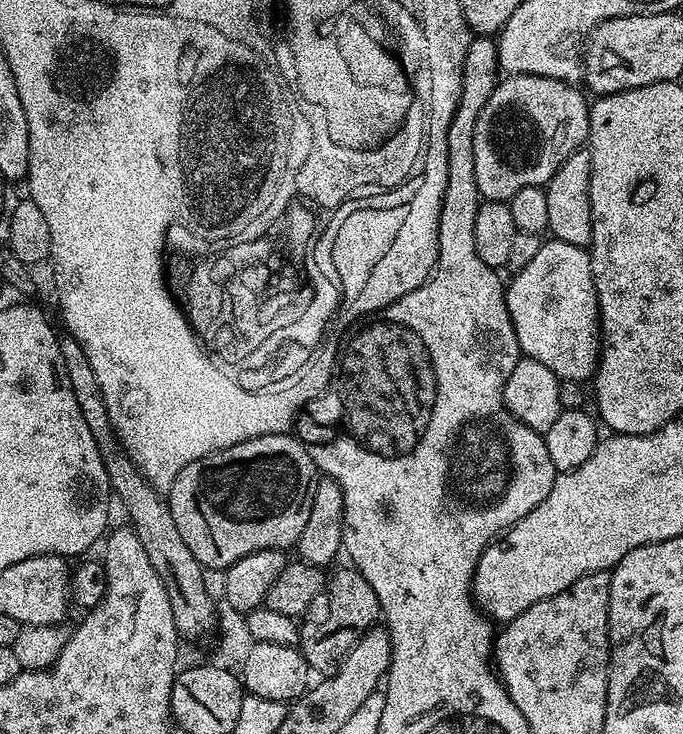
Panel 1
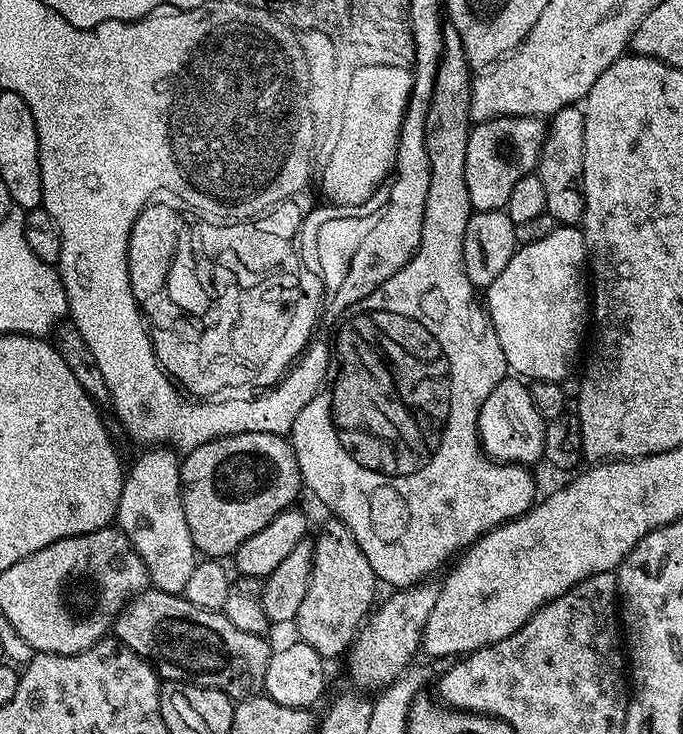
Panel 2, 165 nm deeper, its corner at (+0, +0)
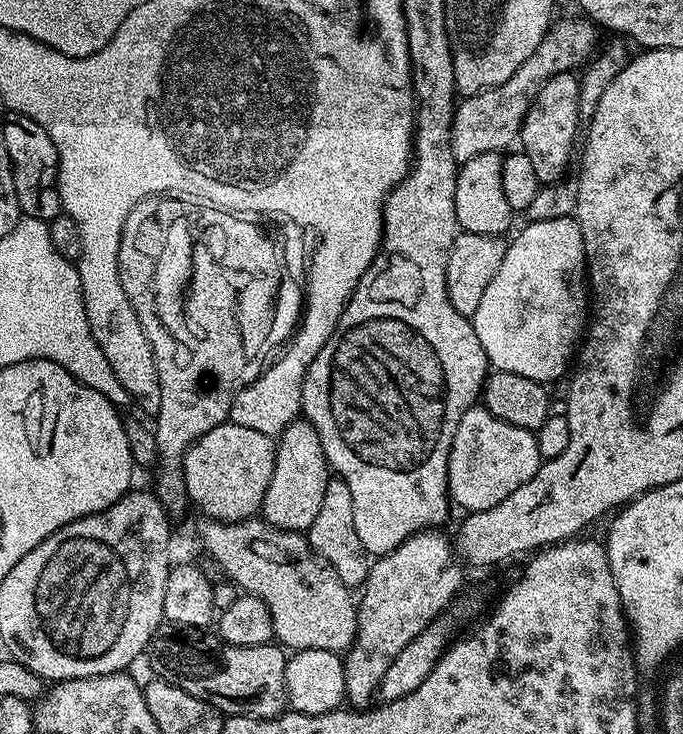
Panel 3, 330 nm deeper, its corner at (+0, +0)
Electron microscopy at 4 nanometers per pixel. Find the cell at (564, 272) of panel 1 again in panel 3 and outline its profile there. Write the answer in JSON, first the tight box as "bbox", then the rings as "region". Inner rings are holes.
{"bbox":[470,216,590,382],"region":[[[572,216],[525,225],[510,240],[498,274],[486,286],[486,294],[482,294],[482,302],[470,319],[495,371],[549,382],[569,371],[586,332],[590,288],[586,283],[584,243],[580,225]]]}

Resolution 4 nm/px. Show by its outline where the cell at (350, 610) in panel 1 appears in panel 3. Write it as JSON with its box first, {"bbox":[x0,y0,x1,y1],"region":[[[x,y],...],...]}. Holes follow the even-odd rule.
{"bbox":[306,478,370,590],"region":[[[339,478],[329,479],[326,495],[322,497],[322,506],[318,509],[318,518],[306,533],[308,545],[316,551],[321,560],[332,565],[338,578],[349,590],[356,590],[363,585],[368,576],[370,554],[362,546],[362,538],[358,538],[358,530],[354,530],[354,498],[350,498],[350,486]]]}

